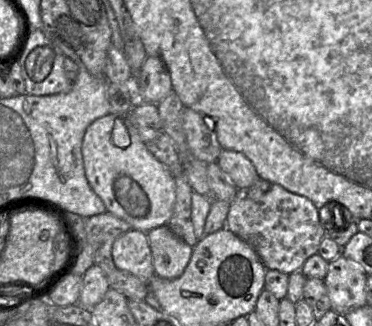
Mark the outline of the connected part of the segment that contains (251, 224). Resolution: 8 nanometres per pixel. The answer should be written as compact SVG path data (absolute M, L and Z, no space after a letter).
M261 178L252 186L237 190L226 227L255 250L267 270L288 275L318 253L321 240L327 235L320 223L319 209L308 198Z

